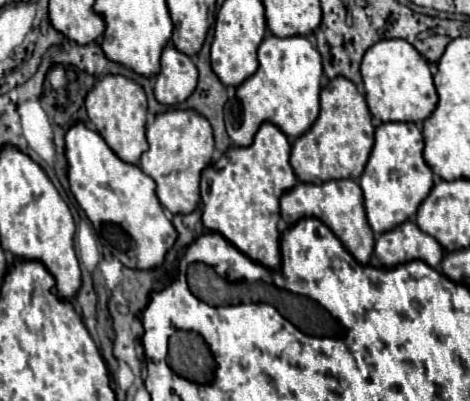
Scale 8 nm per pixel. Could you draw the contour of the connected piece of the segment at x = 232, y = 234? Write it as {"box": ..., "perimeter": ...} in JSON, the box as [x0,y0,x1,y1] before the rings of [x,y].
{"box":[200,123,298,267],"perimeter":[[[264,123],[252,145],[232,147],[218,161],[202,171],[200,199],[202,199],[202,221],[208,231],[216,231],[226,237],[236,249],[248,255],[252,261],[268,267],[280,267],[280,233],[278,199],[284,191],[292,189],[298,179],[288,163],[290,141],[274,125]]]}

